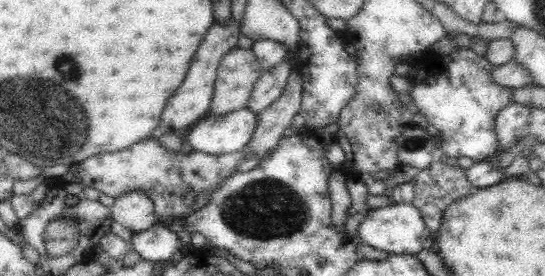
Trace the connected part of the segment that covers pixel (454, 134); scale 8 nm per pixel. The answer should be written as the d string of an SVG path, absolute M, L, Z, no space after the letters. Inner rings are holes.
M457 46L449 54L432 52L423 54L421 60L412 67L412 72L406 76L410 82L410 105L416 113L425 116L427 123L438 129L442 139L442 155L469 157L471 161L477 163L500 151L494 121L497 112L514 101L512 101L512 88L496 85L491 79L491 70L491 62L485 57L479 56L471 48L460 49Z

